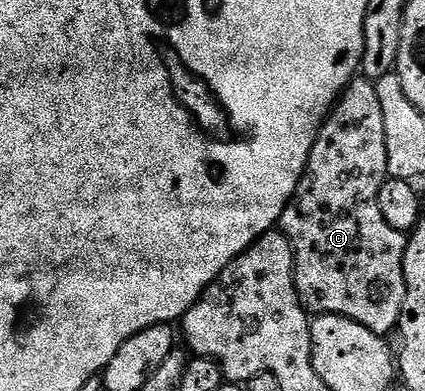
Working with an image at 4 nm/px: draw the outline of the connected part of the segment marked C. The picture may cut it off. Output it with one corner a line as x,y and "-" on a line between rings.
354,78
345,91
341,93
336,104
333,105
333,111
322,124
315,146
309,155
307,166
301,175
299,186
295,194
289,199
289,205
283,210
279,221
279,231
281,235
289,240
289,245
293,251
293,277
297,293
301,299
301,307
310,314
317,316
346,316
359,326
367,326
377,336
388,337
396,329
399,322
399,314
403,310
403,294
405,293
405,283
403,282
403,250
407,239
406,233
391,230
387,226
387,221
383,218
383,213
379,211
379,190
385,185
389,175
387,170
387,138
383,134
383,109
379,107
379,94
377,85
374,81
364,78

